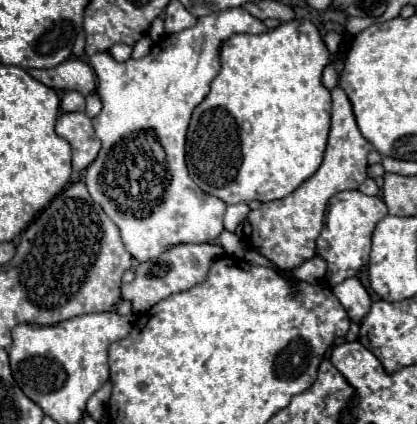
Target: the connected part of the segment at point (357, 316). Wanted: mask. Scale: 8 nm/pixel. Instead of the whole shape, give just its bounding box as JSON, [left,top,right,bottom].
[332,277,370,323]

